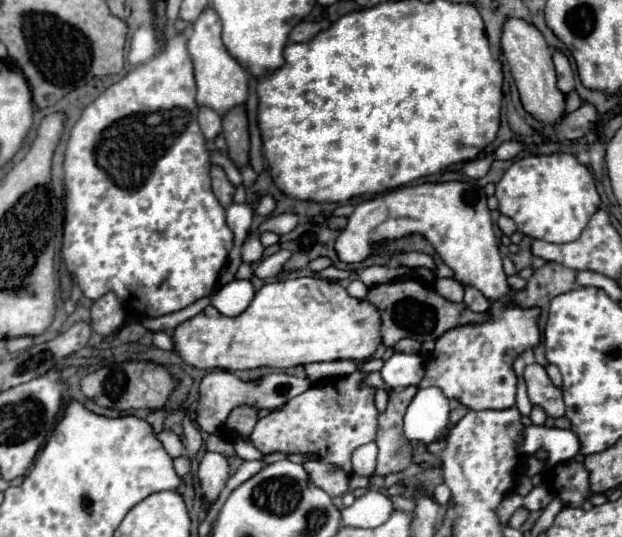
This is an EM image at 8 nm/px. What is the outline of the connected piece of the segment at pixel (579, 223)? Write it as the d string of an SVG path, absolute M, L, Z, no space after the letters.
M573 153L527 155L515 161L497 183L495 197L499 211L515 221L517 231L549 243L575 241L601 205L591 171Z

